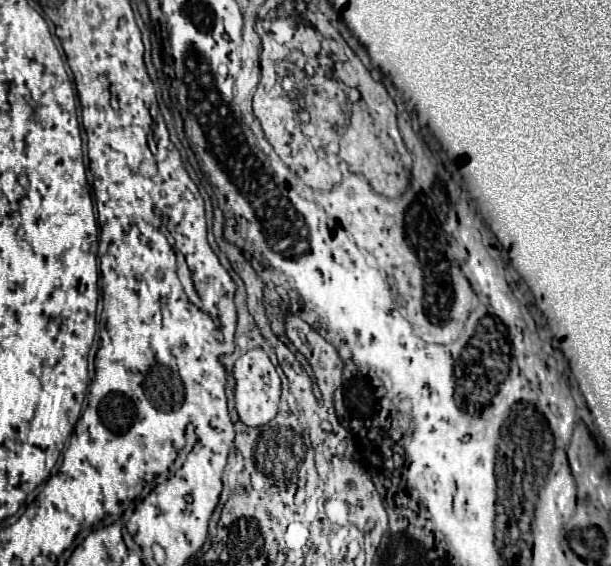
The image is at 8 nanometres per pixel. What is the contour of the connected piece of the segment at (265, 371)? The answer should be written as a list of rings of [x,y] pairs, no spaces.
[[[254,348],[242,354],[234,364],[234,378],[236,378],[236,410],[240,420],[246,426],[268,424],[278,412],[280,376],[270,358],[266,356],[266,352],[262,348]]]

